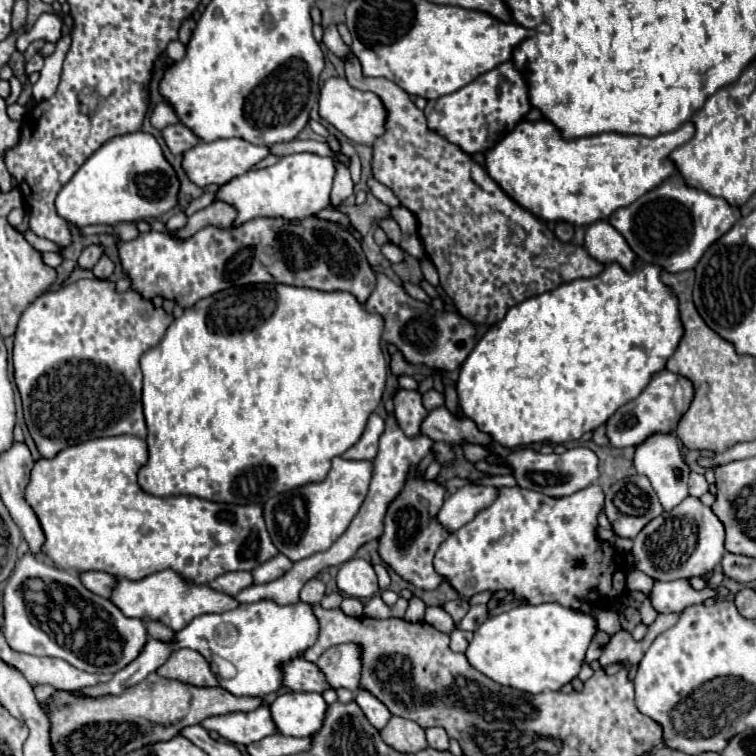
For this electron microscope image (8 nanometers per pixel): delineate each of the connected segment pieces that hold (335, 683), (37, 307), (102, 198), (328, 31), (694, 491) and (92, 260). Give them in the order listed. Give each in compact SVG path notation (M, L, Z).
M352 643L334 645L320 655L316 665L324 673L328 685L332 685L334 689L338 687L346 687L350 691L358 689L358 679L360 679L358 645L352 645Z
M98 277L78 279L60 291L40 295L28 305L14 333L12 365L14 381L24 403L24 419L42 457L54 457L64 447L96 437L136 435L146 439L146 423L140 403L140 357L160 341L164 329L168 329L172 321L174 317L170 313L162 307L154 307L150 299L134 289L118 293L114 281Z
M142 131L112 137L60 189L56 213L70 225L118 225L124 221L154 219L178 201L178 179L164 159L158 141Z
M328 25L326 29L324 29L324 45L330 49L330 51L334 51L340 59L344 59L344 55L348 53L348 47L344 45L344 41L340 39L340 35L338 35L338 30L336 25Z
M696 471L692 473L688 485L690 485L690 495L694 495L694 497L702 497L702 495L708 493L708 489L710 489L706 477L704 477L702 473L696 473Z
M88 245L88 247L84 247L84 251L78 257L78 265L84 269L92 269L98 263L98 259L102 257L102 253L104 253L102 245Z

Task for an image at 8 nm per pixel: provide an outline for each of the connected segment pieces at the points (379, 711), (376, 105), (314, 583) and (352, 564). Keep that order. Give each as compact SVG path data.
M360 689L356 693L356 703L360 705L360 709L364 709L364 715L368 717L368 721L376 727L376 729L384 729L388 719L392 717L390 711L386 709L386 705L382 701L378 701L372 693Z
M330 77L322 89L320 89L320 117L330 121L340 133L344 133L350 141L362 143L362 145L372 145L376 137L384 133L384 121L386 121L386 109L380 101L378 95L370 91L358 91L348 85L344 77Z
M310 579L306 585L304 585L304 589L302 589L302 593L300 593L300 599L304 601L304 603L310 603L310 605L314 605L314 603L320 603L322 601L322 597L324 597L324 583L320 581L320 579Z
M361 558L346 561L336 575L336 583L344 595L360 599L370 599L374 593L378 593L378 579L374 567L369 561Z

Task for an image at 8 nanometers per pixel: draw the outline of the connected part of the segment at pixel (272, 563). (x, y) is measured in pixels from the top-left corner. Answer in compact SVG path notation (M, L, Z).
M280 553L280 555L276 555L274 559L270 559L270 561L262 563L262 565L258 565L258 567L252 571L254 583L274 581L274 579L282 577L290 567L292 567L292 561Z

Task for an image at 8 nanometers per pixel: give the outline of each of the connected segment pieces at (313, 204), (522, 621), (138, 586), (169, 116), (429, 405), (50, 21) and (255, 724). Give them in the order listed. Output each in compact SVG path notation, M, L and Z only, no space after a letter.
M296 153L280 157L276 165L264 169L250 169L248 173L224 183L216 201L224 201L236 209L234 227L244 225L246 221L258 217L282 217L286 221L306 219L310 215L318 215L322 209L330 205L330 187L334 177L334 161L328 157L320 157L314 153Z
M556 603L518 605L486 619L466 649L470 665L500 685L526 693L560 691L570 683L584 663L584 653L596 633L596 621Z
M170 569L144 577L140 581L118 579L118 585L112 593L112 603L128 617L140 617L142 621L156 619L168 625L172 631L180 631L184 625L188 625L188 621L192 621L192 617L204 613L226 613L238 607L238 601L234 597L212 591L206 585L184 583L184 579Z
M162 101L162 103L158 103L158 105L154 107L154 111L152 111L152 115L150 115L150 123L152 123L152 127L156 127L156 129L164 129L166 125L178 123L178 117L176 117L174 109L172 109L166 101Z
M430 389L430 391L426 391L426 393L422 395L422 403L424 403L424 407L426 407L426 409L434 409L434 407L444 405L444 397L440 397L440 393L438 393L438 391Z
M44 13L44 15L40 15L40 19L36 21L36 25L30 31L26 31L24 35L20 35L16 39L16 49L20 53L24 53L26 47L36 39L56 43L60 39L60 35L62 35L62 17L56 13Z
M266 705L250 713L226 713L216 717L206 717L200 725L206 731L216 731L222 739L234 745L238 743L248 745L252 741L260 741L262 737L276 733L276 727L272 725Z

